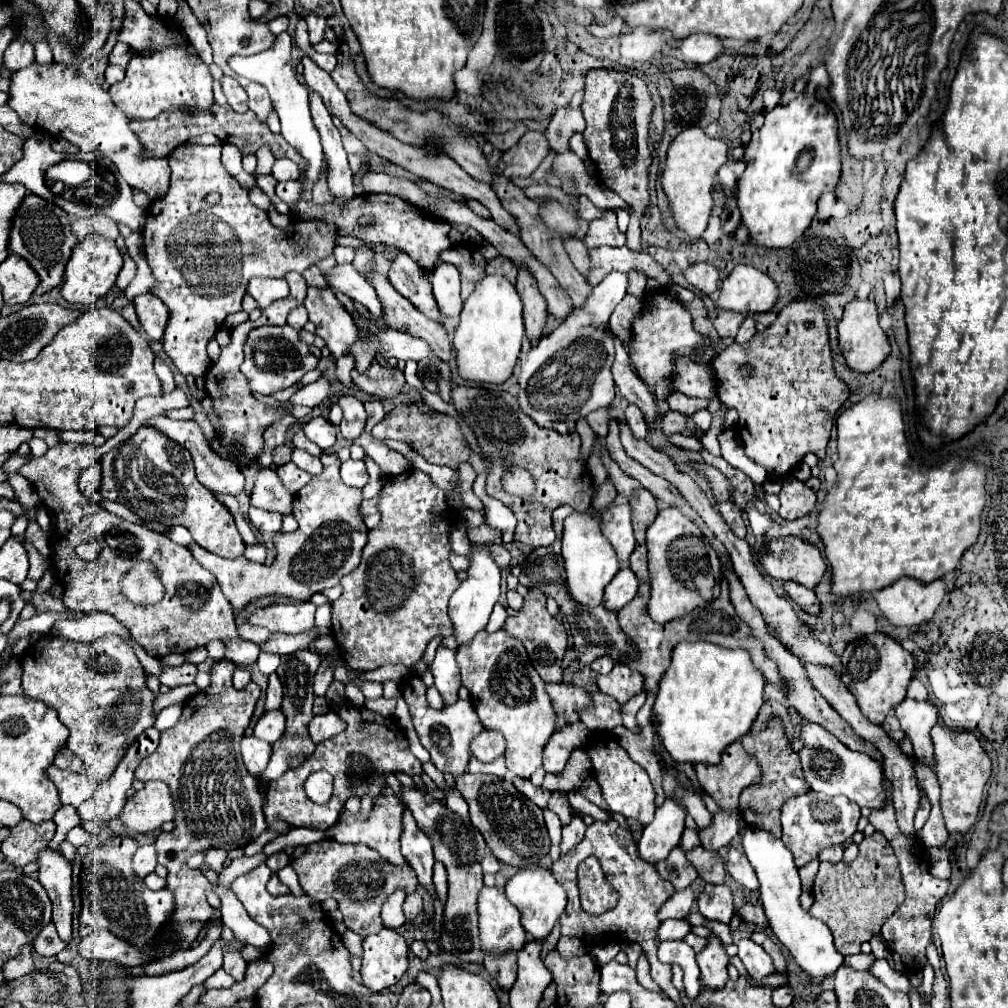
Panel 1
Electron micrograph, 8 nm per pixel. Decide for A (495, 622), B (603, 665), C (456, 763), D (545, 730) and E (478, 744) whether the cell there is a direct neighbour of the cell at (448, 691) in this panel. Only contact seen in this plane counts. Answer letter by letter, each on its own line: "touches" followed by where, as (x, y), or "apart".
A: apart
B: apart
C: touches (451, 705)
D: touches (458, 668)
E: apart

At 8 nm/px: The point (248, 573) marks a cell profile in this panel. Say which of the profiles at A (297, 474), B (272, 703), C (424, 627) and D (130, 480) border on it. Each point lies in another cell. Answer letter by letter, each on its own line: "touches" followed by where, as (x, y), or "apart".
A: touches (303, 486)
B: apart
C: touches (360, 558)
D: touches (216, 554)

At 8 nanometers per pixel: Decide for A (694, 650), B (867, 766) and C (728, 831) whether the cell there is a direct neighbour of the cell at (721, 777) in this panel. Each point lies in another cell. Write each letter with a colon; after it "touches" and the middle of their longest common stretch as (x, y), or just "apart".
A: touches (721, 755)
B: apart
C: touches (730, 808)

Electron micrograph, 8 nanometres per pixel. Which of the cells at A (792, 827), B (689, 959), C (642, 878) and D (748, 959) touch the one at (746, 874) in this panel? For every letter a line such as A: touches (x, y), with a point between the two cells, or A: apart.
A: apart
B: apart
C: apart
D: apart

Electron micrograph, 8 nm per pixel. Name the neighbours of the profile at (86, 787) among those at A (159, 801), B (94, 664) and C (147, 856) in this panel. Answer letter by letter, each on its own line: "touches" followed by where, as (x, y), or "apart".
A: apart
B: touches (90, 779)
C: apart

